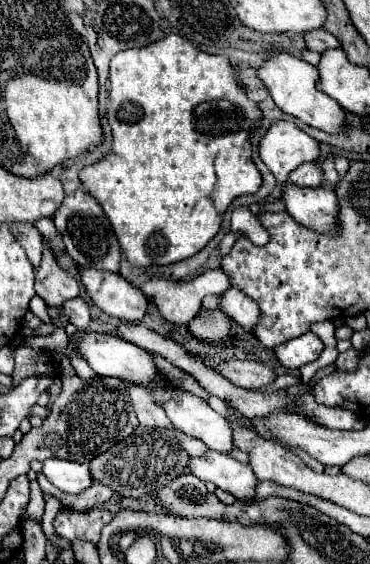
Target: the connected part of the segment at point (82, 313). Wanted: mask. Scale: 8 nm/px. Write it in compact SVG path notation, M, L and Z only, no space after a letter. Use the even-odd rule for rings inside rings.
M80 296L78 298L72 298L72 300L66 300L62 310L66 312L66 316L70 318L70 322L80 330L88 330L88 324L90 324L90 306L86 304L86 300L82 300Z

